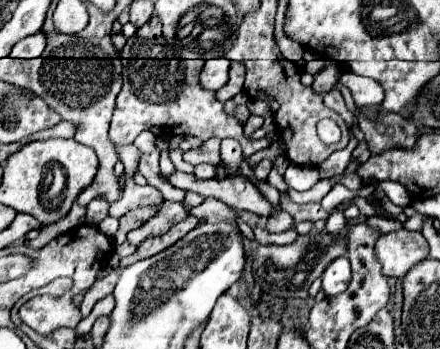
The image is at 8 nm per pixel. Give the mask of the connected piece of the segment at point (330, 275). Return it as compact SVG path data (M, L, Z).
M346 257L334 259L334 263L330 263L330 267L326 267L326 271L322 273L322 289L328 297L338 295L346 291L350 279L350 261Z

